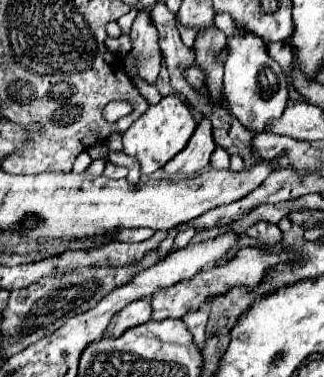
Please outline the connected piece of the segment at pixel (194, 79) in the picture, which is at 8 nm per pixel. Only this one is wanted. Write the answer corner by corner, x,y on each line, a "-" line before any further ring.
198,65
190,67
190,69
184,73
184,77
186,77
186,79
188,79
188,83
190,83
190,85
194,85
196,89
200,89
200,87
206,83
206,77
204,77
204,73
200,71
200,67
198,67

